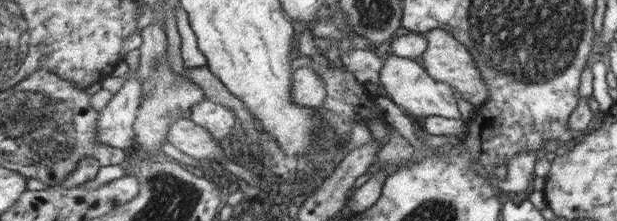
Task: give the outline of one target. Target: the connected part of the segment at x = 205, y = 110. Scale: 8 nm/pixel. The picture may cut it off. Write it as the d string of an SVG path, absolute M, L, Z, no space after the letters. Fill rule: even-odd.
M207 98L193 108L190 118L206 128L215 139L223 141L224 136L234 126L232 111L228 110L226 106L209 101Z

